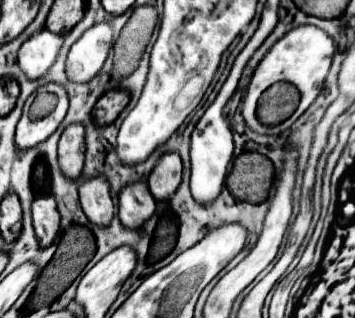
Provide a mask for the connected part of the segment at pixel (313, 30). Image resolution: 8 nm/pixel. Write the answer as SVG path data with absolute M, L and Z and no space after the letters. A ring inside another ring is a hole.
M300 25L300 27L294 27L292 31L288 31L288 35L280 37L272 47L270 51L264 55L264 59L258 63L254 75L252 75L252 81L246 89L246 97L244 97L244 107L242 107L242 117L246 121L248 127L252 127L254 131L258 133L272 133L276 135L278 131L282 131L284 127L290 125L290 121L294 123L294 119L298 115L302 115L310 105L312 101L318 97L318 93L322 91L322 85L324 85L324 79L328 75L328 69L330 69L330 63L332 63L332 55L336 51L336 45L332 41L332 37L328 33L324 33L322 29L314 27L314 25ZM276 81L288 81L292 85L296 85L300 89L300 105L296 109L296 113L292 115L292 119L280 127L266 127L258 121L256 117L256 105L258 105L258 99L260 95Z

